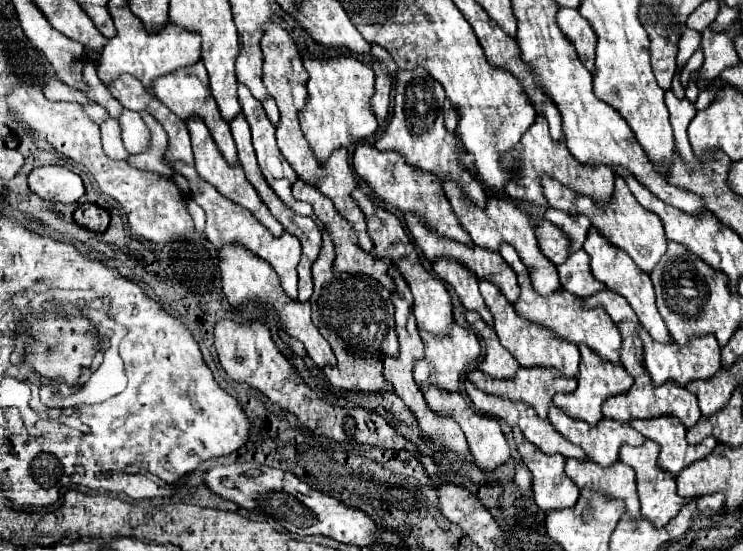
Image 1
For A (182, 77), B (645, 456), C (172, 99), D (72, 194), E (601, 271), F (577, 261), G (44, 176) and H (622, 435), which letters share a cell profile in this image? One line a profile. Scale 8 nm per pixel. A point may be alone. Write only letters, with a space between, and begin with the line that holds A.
A C
B
D G
E
F
H

